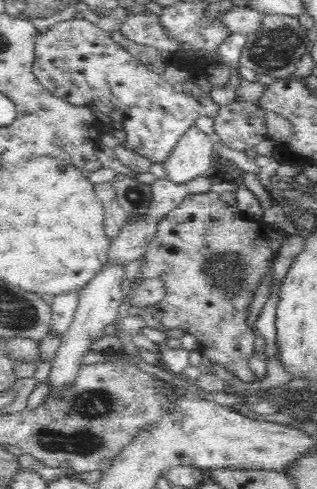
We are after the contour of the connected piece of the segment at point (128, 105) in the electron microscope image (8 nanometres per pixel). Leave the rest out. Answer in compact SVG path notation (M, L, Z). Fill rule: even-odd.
M84 18L57 23L46 33L40 34L35 43L33 74L47 91L73 105L87 106L94 112L109 113L113 121L123 124L122 131L127 139L121 145L150 159L152 163L158 163L161 168L165 159L169 159L179 139L201 117L203 109L199 100L171 86L161 74L141 64L137 58L117 44L110 33L99 29L98 25L93 25Z

